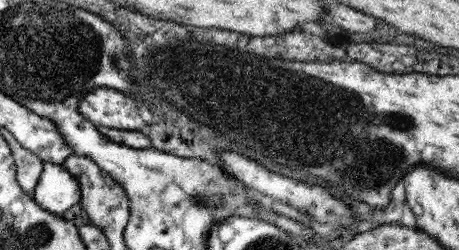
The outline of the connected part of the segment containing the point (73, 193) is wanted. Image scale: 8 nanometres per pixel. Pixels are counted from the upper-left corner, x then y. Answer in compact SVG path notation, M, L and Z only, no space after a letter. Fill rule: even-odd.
M46 162L31 197L42 208L62 215L80 201L80 182L64 165Z

